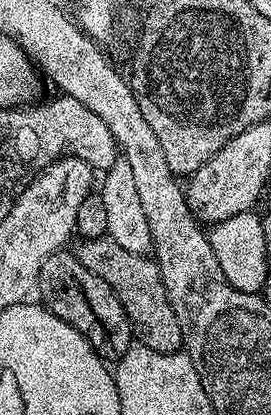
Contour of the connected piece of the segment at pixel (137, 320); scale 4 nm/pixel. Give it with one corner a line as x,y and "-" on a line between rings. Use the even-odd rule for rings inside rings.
108,235
99,239
81,239
76,243
78,245
77,249
75,248
75,256
79,259
79,263
83,263
83,267
87,267
91,275
99,275
99,279
103,279
103,283
107,283
107,287
115,291
119,303
123,303
123,311
127,311
127,319
133,328
136,344
151,347
151,351
178,352
183,345
179,319
175,319
175,311
171,311
171,303
167,299
167,291
163,287
163,279
156,260
144,253
127,251
127,247
119,247
119,243
115,243

